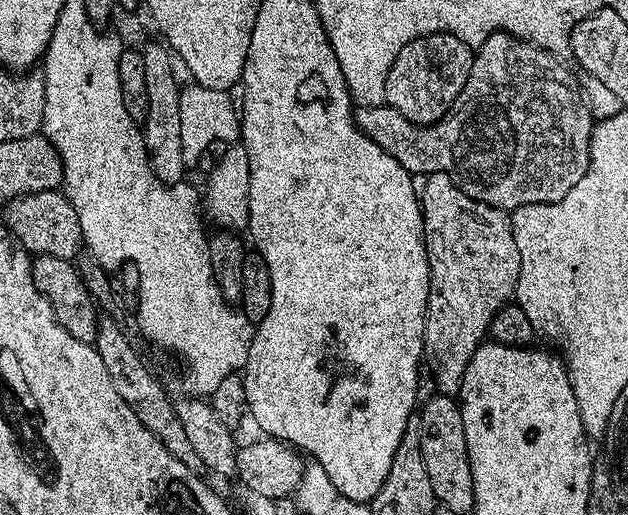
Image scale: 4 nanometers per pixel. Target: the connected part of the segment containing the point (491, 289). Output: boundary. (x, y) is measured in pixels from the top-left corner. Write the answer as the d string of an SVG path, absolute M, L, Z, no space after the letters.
M427 174L424 180L430 186L430 190L426 190L426 234L430 234L430 262L434 262L434 298L430 298L430 330L426 330L426 346L430 346L430 359L425 365L430 370L431 376L434 377L435 384L438 385L437 393L454 396L462 389L464 372L476 348L480 348L483 342L487 341L490 321L494 319L496 312L503 310L514 297L514 289L520 276L520 252L516 249L516 236L510 223L510 214L507 211L478 202L472 196L468 196L448 174Z

